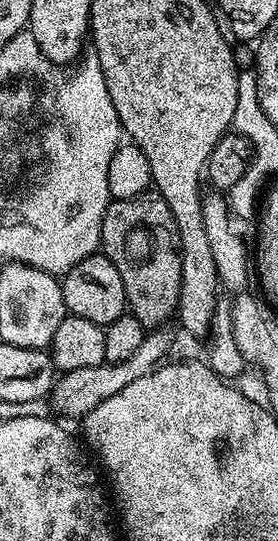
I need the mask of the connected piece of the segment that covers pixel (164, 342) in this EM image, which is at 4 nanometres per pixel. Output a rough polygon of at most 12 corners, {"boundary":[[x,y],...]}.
{"boundary":[[151,329],[123,362],[65,371],[55,408],[81,420],[108,396],[156,372],[174,338]]}

